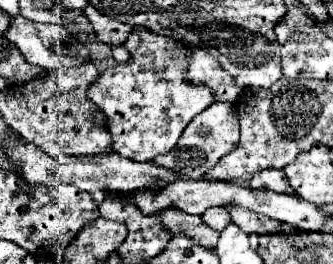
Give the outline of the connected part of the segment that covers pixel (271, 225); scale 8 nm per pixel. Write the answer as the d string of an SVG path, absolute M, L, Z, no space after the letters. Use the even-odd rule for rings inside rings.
M238 208L236 214L232 214L232 222L238 224L242 230L246 230L246 232L256 232L256 234L260 234L260 232L272 232L274 228L282 228L284 232L286 232L286 230L292 230L288 224L276 222L276 220L272 220L272 218L268 218L268 216L260 216L260 214L256 214L256 212L248 212L248 210L242 210L242 212L240 212L240 208Z

